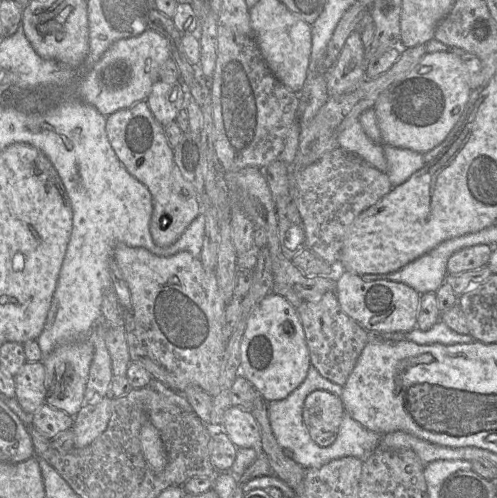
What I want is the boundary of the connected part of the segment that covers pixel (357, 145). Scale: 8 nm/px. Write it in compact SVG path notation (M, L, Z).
M359 119L354 120L339 134L338 147L359 156L379 171L386 173L387 161L383 149L369 139Z

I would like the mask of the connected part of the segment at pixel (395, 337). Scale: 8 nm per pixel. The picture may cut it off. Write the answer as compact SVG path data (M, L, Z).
M439 320L431 329L422 331L415 327L409 332L388 332L376 334L378 338L388 341L411 341L420 345L428 344L462 344L476 341L470 334L462 335L450 329L443 321Z

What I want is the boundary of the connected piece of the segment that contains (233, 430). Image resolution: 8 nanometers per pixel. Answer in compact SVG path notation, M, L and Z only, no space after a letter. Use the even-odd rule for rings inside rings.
M230 406L224 412L222 429L237 448L259 449L260 428L249 407Z

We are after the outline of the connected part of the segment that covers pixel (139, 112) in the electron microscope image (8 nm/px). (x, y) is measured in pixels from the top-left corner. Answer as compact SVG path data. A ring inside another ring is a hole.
M147 101L135 103L106 117L106 133L112 149L126 170L150 191L153 212L150 233L154 243L167 247L175 243L192 221L201 213L201 201L174 161L174 151L168 143L164 126L152 114ZM187 190L189 195L182 195Z

